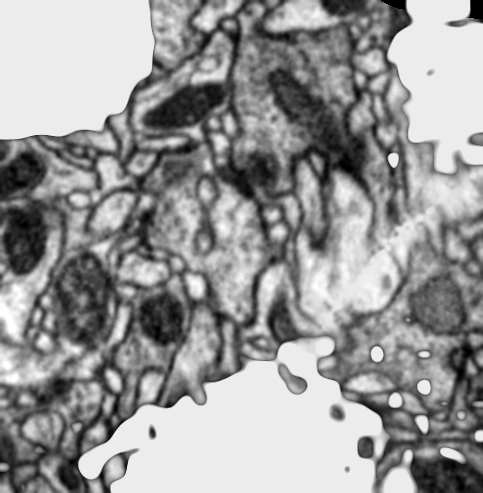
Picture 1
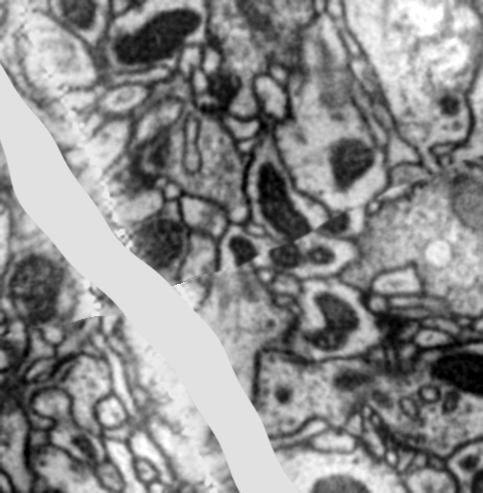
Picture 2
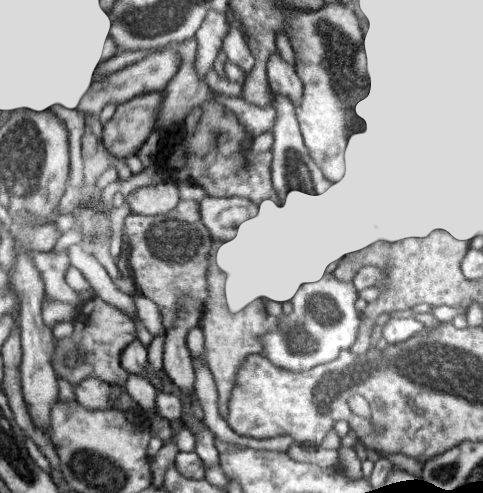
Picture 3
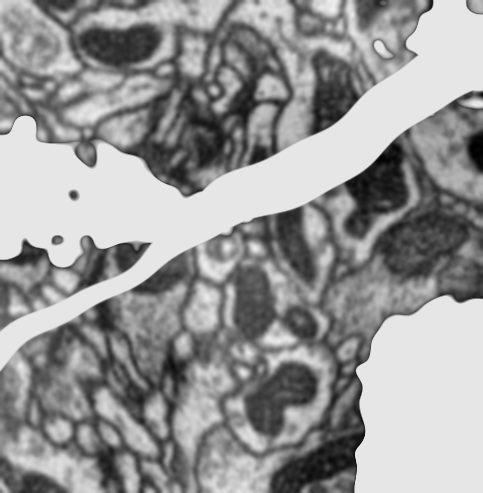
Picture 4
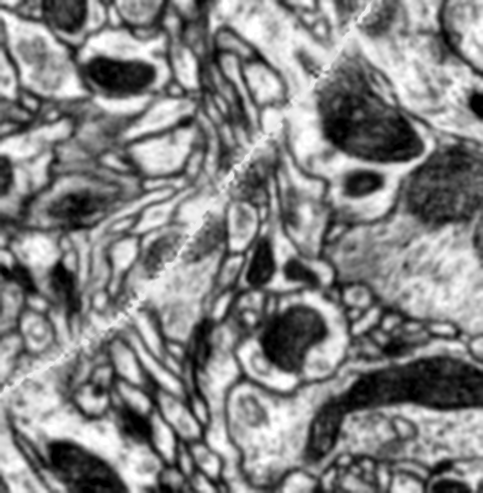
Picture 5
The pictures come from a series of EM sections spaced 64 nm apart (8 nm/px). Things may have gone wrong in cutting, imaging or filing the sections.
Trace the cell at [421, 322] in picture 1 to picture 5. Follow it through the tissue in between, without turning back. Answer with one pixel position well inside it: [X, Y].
[467, 211]

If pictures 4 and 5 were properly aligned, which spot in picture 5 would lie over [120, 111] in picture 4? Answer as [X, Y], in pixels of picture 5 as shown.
[146, 136]

